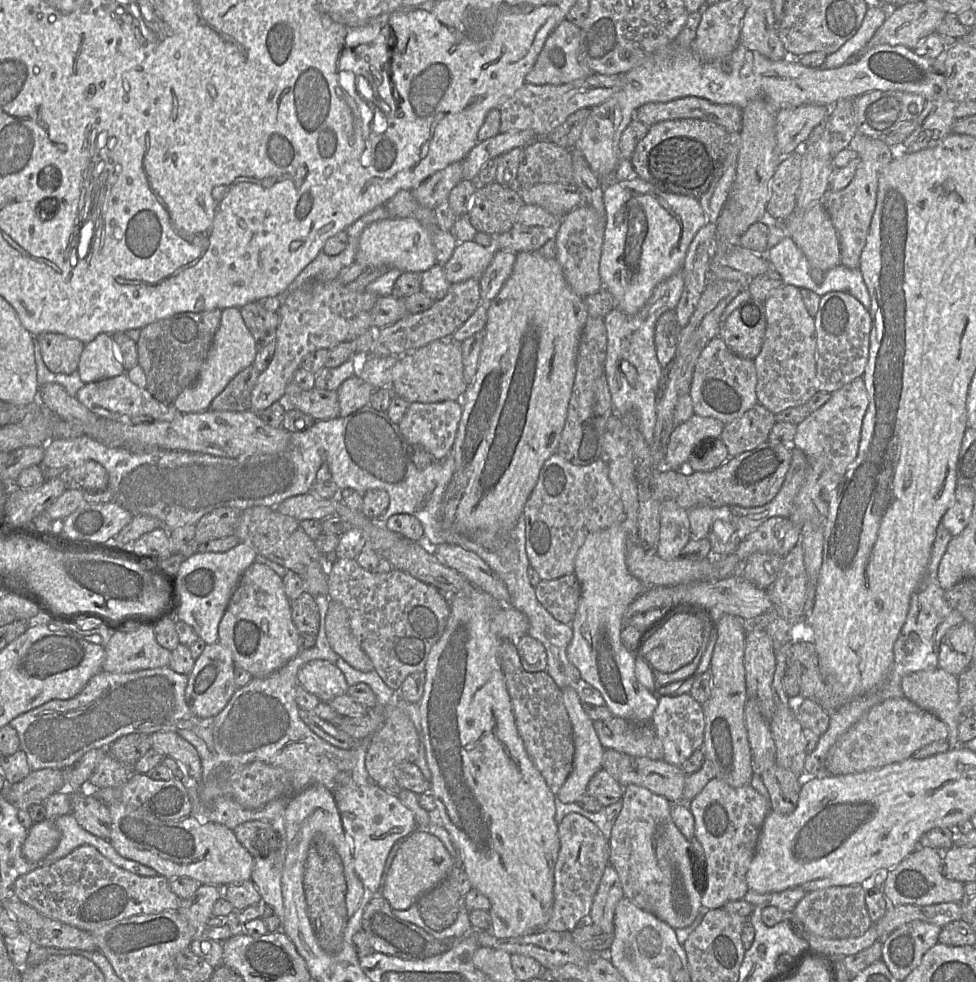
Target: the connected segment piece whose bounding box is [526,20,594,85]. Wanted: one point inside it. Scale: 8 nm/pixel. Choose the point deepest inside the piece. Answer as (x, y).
(558, 63)

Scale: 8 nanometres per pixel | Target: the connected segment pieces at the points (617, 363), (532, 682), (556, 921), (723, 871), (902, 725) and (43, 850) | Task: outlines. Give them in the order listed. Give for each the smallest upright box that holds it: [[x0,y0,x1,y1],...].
[[604,271,684,444],[498,641,574,796],[547,813,609,932],[688,778,771,909],[826,698,948,775],[22,818,60,864]]

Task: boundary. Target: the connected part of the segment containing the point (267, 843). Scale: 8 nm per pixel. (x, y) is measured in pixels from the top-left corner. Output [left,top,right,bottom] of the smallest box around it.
[234,820,279,856]

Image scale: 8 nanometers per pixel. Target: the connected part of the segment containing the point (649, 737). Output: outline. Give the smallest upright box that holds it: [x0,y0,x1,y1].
[593,716,663,760]

